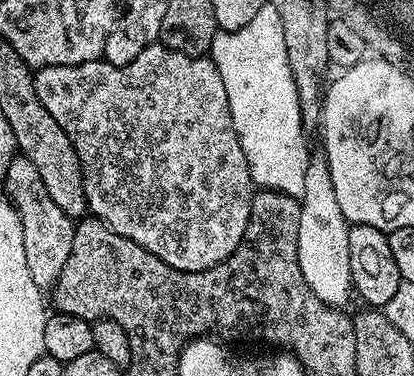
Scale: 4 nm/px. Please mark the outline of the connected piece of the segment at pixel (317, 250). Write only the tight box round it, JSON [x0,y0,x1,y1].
[298,151,353,307]

